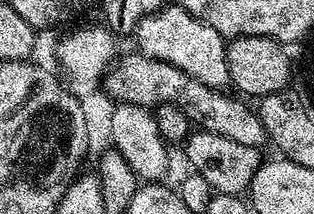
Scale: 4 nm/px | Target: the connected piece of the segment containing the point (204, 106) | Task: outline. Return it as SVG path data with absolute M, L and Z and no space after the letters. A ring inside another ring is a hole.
M132 51L125 58L118 60L104 76L103 89L114 97L114 102L126 105L140 105L144 107L156 107L163 103L171 103L187 115L187 119L198 130L207 133L218 133L227 139L235 139L235 143L244 145L256 145L258 147L266 144L265 128L261 120L257 118L252 108L244 105L244 100L236 96L228 97L228 92L220 89L212 89L199 79L179 71L171 63L155 61L145 57L140 51ZM122 59L122 61L121 61ZM241 100L241 101L236 101Z

